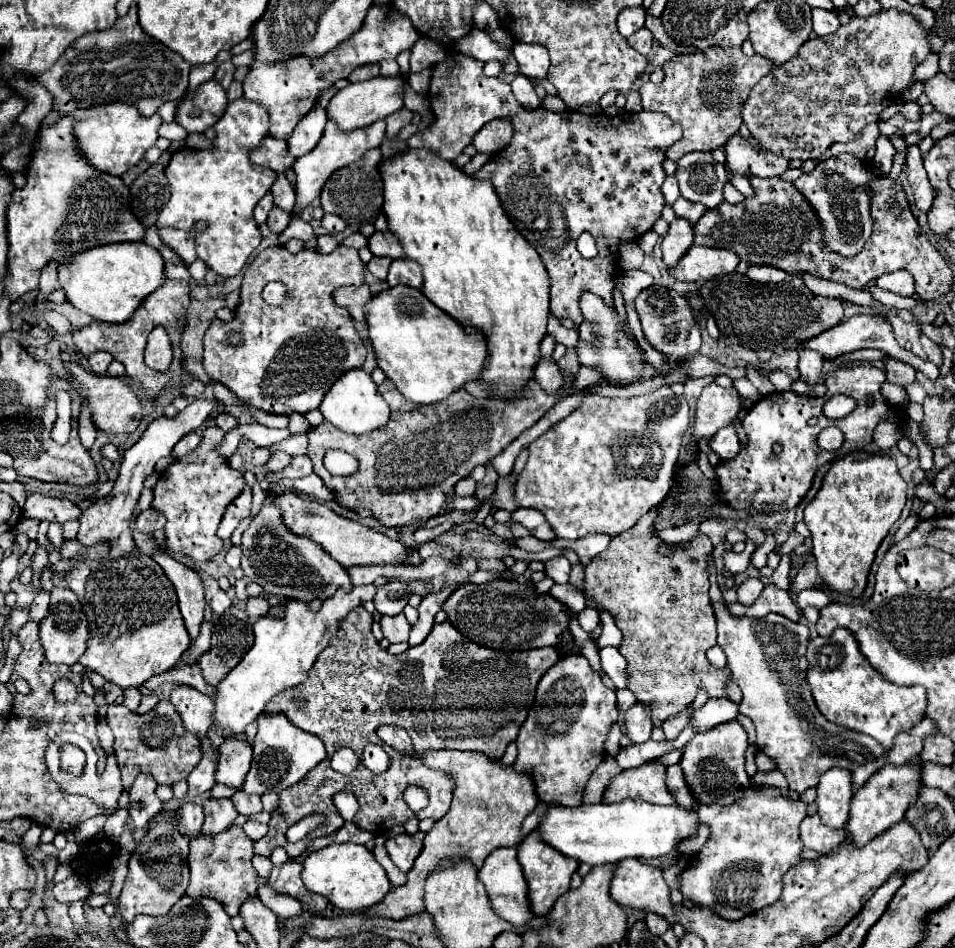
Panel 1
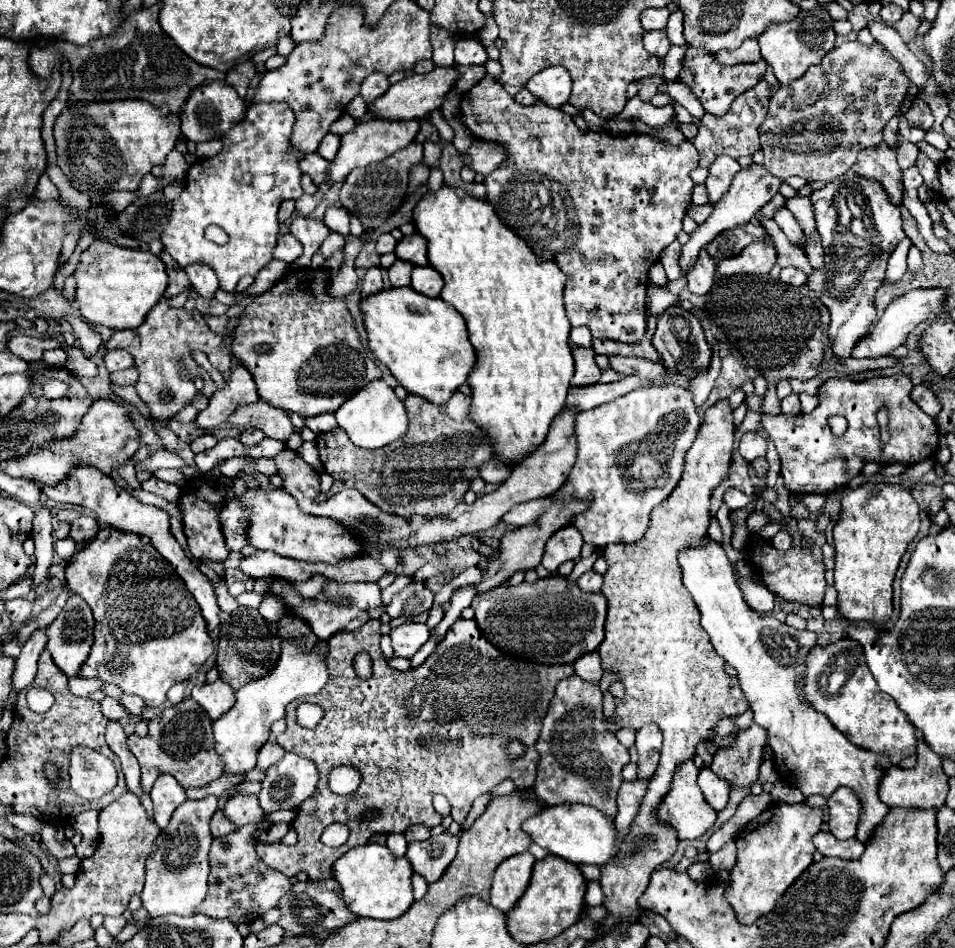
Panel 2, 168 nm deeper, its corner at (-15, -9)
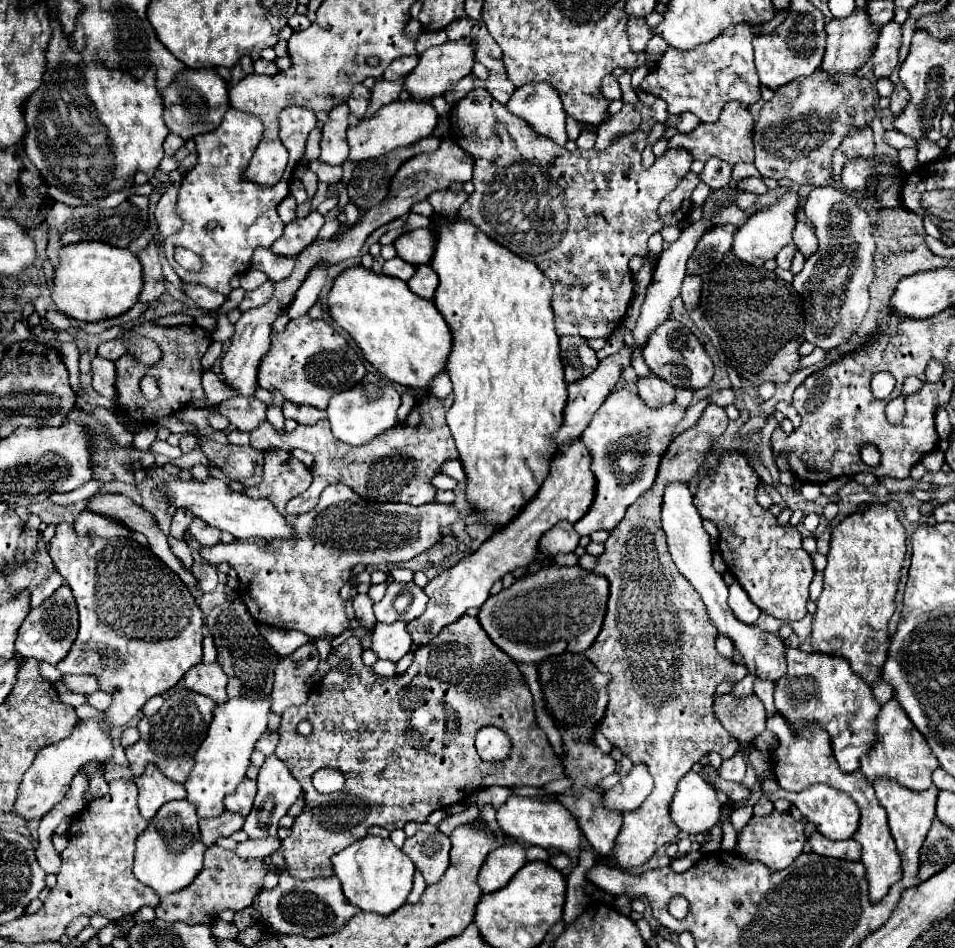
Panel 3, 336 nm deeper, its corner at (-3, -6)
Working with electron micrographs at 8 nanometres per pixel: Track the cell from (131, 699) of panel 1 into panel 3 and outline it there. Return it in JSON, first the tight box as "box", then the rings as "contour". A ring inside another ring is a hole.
{"box":[88,690,112,710],"contour":[[[96,690],[96,692],[88,694],[88,704],[98,708],[98,710],[108,710],[112,706],[112,696],[102,692],[102,690]]]}

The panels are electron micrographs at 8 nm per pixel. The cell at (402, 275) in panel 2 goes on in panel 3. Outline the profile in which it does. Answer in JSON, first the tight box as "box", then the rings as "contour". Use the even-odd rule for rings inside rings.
{"box":[382,256,414,282],"contour":[[[396,256],[396,258],[384,262],[382,274],[386,274],[386,276],[394,276],[394,278],[400,278],[400,280],[408,282],[408,280],[412,278],[412,274],[414,274],[414,266],[408,264],[408,262],[404,262],[402,258]]]}

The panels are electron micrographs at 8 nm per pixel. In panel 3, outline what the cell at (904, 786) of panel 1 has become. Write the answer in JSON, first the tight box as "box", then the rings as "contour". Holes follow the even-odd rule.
{"box":[860,700,938,792],"contour":[[[890,700],[882,706],[876,722],[876,732],[878,732],[878,742],[872,748],[872,752],[864,756],[860,766],[866,780],[874,784],[878,778],[888,778],[914,792],[928,790],[932,786],[932,772],[938,768],[938,760],[934,758],[924,736],[912,726],[912,722],[902,712],[896,700]]]}

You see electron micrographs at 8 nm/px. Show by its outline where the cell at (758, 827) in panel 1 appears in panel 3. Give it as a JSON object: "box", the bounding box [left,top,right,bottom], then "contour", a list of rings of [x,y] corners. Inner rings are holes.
{"box":[736,810,806,870],"contour":[[[772,810],[768,816],[752,816],[750,822],[742,828],[738,842],[736,842],[736,854],[748,862],[762,862],[770,870],[782,870],[788,868],[800,854],[802,846],[806,844],[804,836],[804,822],[794,820],[790,812],[778,812]]]}

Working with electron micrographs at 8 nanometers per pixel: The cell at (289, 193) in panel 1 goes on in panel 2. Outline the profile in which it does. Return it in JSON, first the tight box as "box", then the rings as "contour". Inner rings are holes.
{"box":[290,217,330,261],"contour":[[[296,217],[290,225],[290,233],[302,243],[304,247],[304,257],[302,261],[310,261],[310,257],[320,249],[322,241],[328,237],[330,229],[318,221],[318,219],[312,219],[312,217]]]}

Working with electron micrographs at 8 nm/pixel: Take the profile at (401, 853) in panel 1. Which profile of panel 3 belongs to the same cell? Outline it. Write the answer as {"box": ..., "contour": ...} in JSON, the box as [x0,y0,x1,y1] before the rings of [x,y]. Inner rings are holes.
{"box":[402,830,450,884],"contour":[[[440,830],[416,832],[412,838],[406,838],[402,850],[406,856],[410,856],[416,870],[422,872],[426,884],[436,884],[450,864],[450,838]]]}

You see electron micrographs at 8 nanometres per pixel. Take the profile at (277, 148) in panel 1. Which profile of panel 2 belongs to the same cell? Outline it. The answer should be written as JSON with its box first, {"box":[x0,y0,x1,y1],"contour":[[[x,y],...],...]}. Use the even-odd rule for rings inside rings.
{"box":[300,153,330,185],"contour":[[[308,153],[302,161],[300,161],[300,169],[302,173],[308,173],[316,185],[324,185],[328,181],[328,167],[330,163],[326,159],[322,159],[318,153]]]}

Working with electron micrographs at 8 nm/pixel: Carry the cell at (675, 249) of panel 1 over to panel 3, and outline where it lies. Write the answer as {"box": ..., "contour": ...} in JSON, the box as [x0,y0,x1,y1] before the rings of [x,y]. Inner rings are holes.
{"box":[682,276,700,308],"contour":[[[686,276],[684,284],[682,284],[682,300],[684,300],[684,306],[686,308],[694,308],[698,304],[698,298],[700,298],[700,276]]]}

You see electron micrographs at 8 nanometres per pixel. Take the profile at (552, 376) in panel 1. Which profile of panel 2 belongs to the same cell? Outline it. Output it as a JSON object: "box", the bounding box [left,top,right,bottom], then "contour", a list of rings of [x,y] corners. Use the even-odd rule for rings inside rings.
{"box":[572,347,600,387],"contour":[[[586,347],[574,349],[574,361],[576,361],[576,373],[572,377],[572,387],[586,387],[600,381],[600,367],[596,365],[596,351]]]}

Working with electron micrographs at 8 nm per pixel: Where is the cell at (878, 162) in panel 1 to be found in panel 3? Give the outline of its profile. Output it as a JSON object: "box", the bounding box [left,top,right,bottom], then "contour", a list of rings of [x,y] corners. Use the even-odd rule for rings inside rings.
{"box":[898,148,918,172],"contour":[[[904,148],[904,150],[898,150],[898,162],[900,162],[900,168],[904,172],[912,172],[916,166],[918,166],[918,160],[916,160],[916,150],[914,148]]]}

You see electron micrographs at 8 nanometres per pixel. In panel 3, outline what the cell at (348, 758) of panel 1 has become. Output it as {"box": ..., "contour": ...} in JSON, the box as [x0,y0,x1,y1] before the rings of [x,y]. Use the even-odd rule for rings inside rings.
{"box":[244,756,302,838],"contour":[[[268,756],[266,762],[264,762],[264,766],[260,768],[260,774],[258,774],[258,794],[256,794],[252,812],[246,816],[244,832],[246,832],[250,838],[276,836],[278,820],[286,814],[286,810],[288,810],[300,796],[302,796],[300,782],[290,774],[290,770],[286,768],[286,764],[284,764],[282,760],[278,760],[276,756]]]}

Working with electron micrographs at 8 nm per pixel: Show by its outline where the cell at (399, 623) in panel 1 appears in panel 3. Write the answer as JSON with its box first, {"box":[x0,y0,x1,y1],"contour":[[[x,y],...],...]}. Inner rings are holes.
{"box":[372,622,412,662],"contour":[[[404,622],[376,624],[372,634],[372,650],[382,660],[398,662],[412,648],[412,638]]]}

